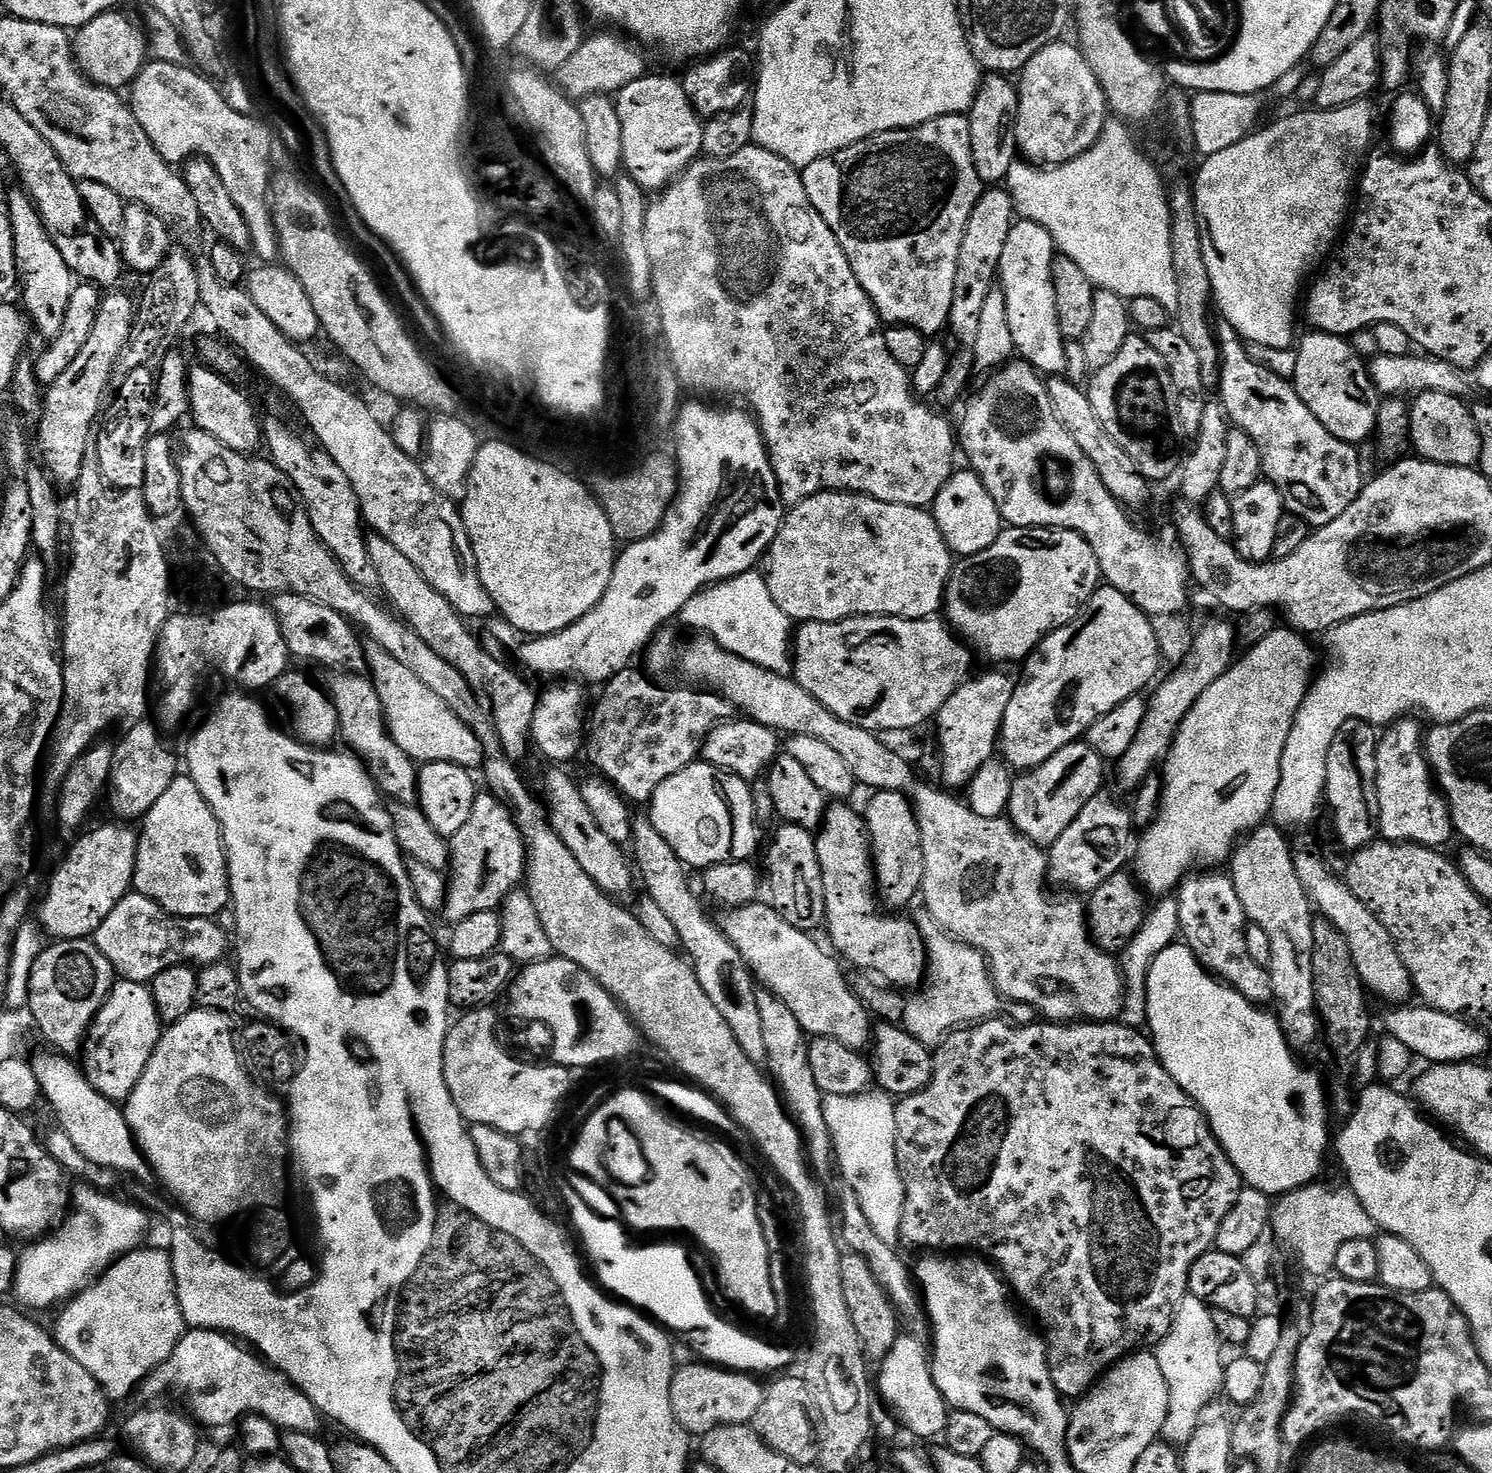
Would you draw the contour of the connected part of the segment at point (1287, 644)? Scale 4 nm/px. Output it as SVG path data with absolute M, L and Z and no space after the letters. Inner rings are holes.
M1287 626L1278 627L1275 632L1270 633L1268 637L1262 639L1257 645L1247 649L1243 653L1245 656L1241 660L1239 657L1232 667L1226 670L1226 674L1222 674L1222 678L1218 678L1218 682L1214 682L1214 686L1209 686L1202 693L1202 698L1198 698L1198 702L1194 702L1190 714L1186 714L1186 718L1174 738L1172 748L1168 752L1168 758L1162 765L1163 792L1160 796L1160 804L1155 819L1143 829L1142 834L1144 834L1144 837L1141 840L1139 837L1138 847L1134 852L1134 864L1136 860L1134 875L1145 893L1152 895L1153 892L1156 898L1163 897L1160 896L1163 892L1169 891L1168 893L1171 893L1179 885L1180 881L1193 870L1212 870L1215 869L1212 868L1215 864L1227 865L1242 834L1253 832L1255 828L1260 827L1271 817L1272 803L1280 785L1280 767L1284 761L1286 738L1290 738L1290 730L1294 726L1296 715L1300 713L1300 707L1304 705L1304 700L1308 697L1308 690L1314 683L1314 673L1318 668L1316 652L1304 640L1307 639L1301 633Z

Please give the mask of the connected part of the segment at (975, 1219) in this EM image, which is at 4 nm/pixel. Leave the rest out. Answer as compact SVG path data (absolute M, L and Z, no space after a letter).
M993 1018L993 1019L990 1019L990 1020L982 1020L982 1021L980 1021L980 1023L978 1023L978 1024L973 1024L973 1025L971 1025L971 1026L965 1026L965 1027L962 1027L962 1028L958 1028L958 1029L955 1029L955 1030L953 1030L953 1031L951 1031L951 1032L949 1032L949 1033L948 1033L948 1035L947 1035L947 1036L945 1036L945 1037L944 1037L944 1039L943 1039L943 1041L942 1041L942 1043L941 1043L941 1044L940 1044L940 1045L939 1045L939 1047L937 1047L937 1048L940 1048L940 1047L941 1047L941 1048L940 1048L940 1049L938 1049L938 1050L937 1050L937 1049L935 1049L935 1052L934 1052L934 1055L933 1055L933 1058L932 1058L932 1077L931 1077L931 1078L930 1078L930 1082L929 1082L929 1083L928 1083L928 1084L927 1084L927 1086L925 1086L925 1087L924 1087L924 1089L922 1089L922 1091L921 1091L921 1092L919 1092L919 1093L918 1093L918 1094L914 1094L914 1095L913 1095L913 1096L905 1096L905 1097L903 1097L903 1099L901 1099L901 1100L900 1100L900 1101L899 1101L899 1103L897 1103L897 1104L896 1104L896 1161L897 1161L897 1162L898 1162L898 1166L899 1166L899 1167L900 1167L900 1177L901 1177L901 1178L902 1178L902 1179L903 1179L903 1180L904 1180L904 1209L903 1209L903 1210L902 1210L902 1226L901 1226L901 1227L900 1227L900 1238L901 1238L901 1241L903 1241L903 1243L904 1243L904 1244L905 1244L905 1245L906 1245L906 1244L907 1244L907 1243L908 1243L908 1244L909 1244L909 1246L910 1246L910 1247L912 1247L912 1248L928 1248L928 1249L924 1249L924 1250L940 1250L940 1249L936 1249L936 1248L964 1248L964 1249L960 1249L960 1250L967 1250L967 1251L968 1251L968 1252L969 1252L969 1253L972 1253L972 1254L979 1254L979 1255L980 1255L980 1256L981 1256L981 1257L984 1257L984 1258L987 1258L987 1259L988 1259L988 1260L989 1260L989 1261L991 1261L991 1263L992 1263L992 1264L993 1264L993 1265L995 1265L995 1267L996 1267L996 1268L997 1268L997 1269L998 1269L998 1271L999 1271L999 1273L1000 1273L1000 1275L1001 1275L1001 1277L1003 1277L1003 1279L1004 1279L1004 1280L1005 1280L1005 1281L1006 1281L1006 1283L1007 1283L1007 1285L1008 1285L1008 1287L1009 1287L1009 1289L1011 1289L1011 1291L1012 1291L1012 1292L1013 1292L1013 1293L1014 1293L1014 1296L1015 1296L1015 1299L1016 1299L1016 1300L1017 1300L1017 1301L1019 1301L1019 1300L1018 1300L1018 1299L1020 1299L1020 1300L1021 1300L1021 1302L1022 1302L1022 1303L1024 1303L1024 1304L1025 1304L1025 1306L1026 1306L1026 1307L1028 1307L1028 1308L1029 1308L1029 1310L1030 1310L1030 1311L1032 1311L1032 1312L1033 1312L1033 1314L1034 1314L1034 1315L1036 1315L1036 1316L1037 1316L1037 1318L1038 1318L1038 1319L1040 1319L1040 1324L1041 1324L1041 1326L1042 1326L1042 1327L1044 1327L1044 1332L1043 1332L1043 1331L1042 1331L1042 1339L1043 1339L1043 1341L1044 1341L1044 1343L1045 1343L1045 1345L1046 1345L1046 1355L1047 1355L1047 1357L1048 1357L1048 1369L1049 1369L1049 1370L1050 1370L1050 1378L1051 1378L1051 1379L1052 1379L1052 1381L1053 1381L1053 1382L1054 1382L1054 1386L1055 1386L1055 1387L1056 1387L1056 1391L1057 1391L1057 1392L1059 1392L1059 1393L1060 1393L1060 1395L1061 1395L1061 1397L1064 1397L1064 1398L1069 1398L1069 1397L1068 1397L1068 1396L1076 1396L1076 1397L1075 1397L1075 1398L1080 1398L1080 1397L1083 1397L1083 1396L1084 1396L1084 1394L1085 1394L1085 1393L1086 1393L1086 1392L1088 1392L1088 1390L1089 1390L1089 1389L1090 1389L1090 1388L1092 1388L1092 1386L1093 1386L1093 1385L1094 1385L1094 1384L1096 1384L1096 1382L1097 1382L1097 1381L1098 1381L1098 1380L1100 1380L1100 1378L1101 1378L1101 1377L1102 1377L1102 1376L1104 1376L1104 1374L1105 1374L1105 1373L1106 1373L1106 1372L1108 1372L1108 1370L1109 1370L1109 1369L1110 1369L1110 1368L1112 1368L1112 1366L1113 1366L1113 1365L1115 1365L1115 1364L1117 1364L1117 1363L1119 1363L1119 1361L1120 1361L1120 1360L1122 1360L1122 1359L1124 1359L1124 1357L1126 1357L1126 1356L1128 1356L1128 1355L1129 1355L1129 1354L1131 1354L1131 1353L1135 1353L1135 1352L1136 1352L1136 1351L1137 1351L1137 1349L1139 1349L1139 1348L1140 1348L1140 1347L1141 1347L1141 1346L1139 1346L1139 1344L1140 1344L1140 1343L1142 1343L1142 1342L1143 1342L1143 1340L1145 1340L1145 1342L1146 1342L1146 1343L1148 1343L1148 1344L1149 1344L1149 1346L1152 1346L1152 1345L1155 1345L1155 1344L1156 1344L1156 1343L1157 1343L1157 1342L1159 1342L1159 1341L1161 1341L1161 1340L1163 1340L1163 1339L1164 1339L1164 1336L1165 1336L1165 1335L1166 1335L1166 1334L1167 1334L1167 1332L1168 1332L1168 1331L1169 1331L1169 1330L1171 1330L1171 1328L1172 1328L1172 1324L1173 1324L1173 1323L1174 1323L1174 1321L1175 1321L1175 1320L1176 1320L1176 1314L1177 1314L1177 1312L1179 1312L1179 1311L1180 1311L1180 1304L1181 1304L1181 1302L1183 1302L1183 1300L1184 1300L1184 1297L1185 1297L1185 1296L1187 1296L1187 1295L1189 1295L1189 1290L1188 1290L1188 1279L1189 1279L1189 1278L1190 1278L1190 1270L1191 1270L1191 1269L1192 1269L1192 1267L1193 1267L1193 1266L1194 1266L1194 1262L1198 1262L1198 1258L1202 1258L1202 1254L1206 1254L1206 1253L1207 1253L1207 1252L1211 1252L1211 1251L1213 1251L1213 1248L1214 1248L1214 1245L1215 1245L1215 1242L1216 1242L1216 1235L1217 1235L1217 1234L1218 1234L1218 1226L1222 1226L1222 1218L1226 1218L1226 1214L1230 1214L1230 1206L1234 1206L1234 1202L1235 1202L1235 1201L1236 1201L1236 1199L1237 1199L1237 1198L1238 1198L1238 1194L1239 1194L1239 1193L1240 1193L1240 1189L1241 1189L1241 1187L1242 1187L1242 1181L1241 1181L1241 1178L1240 1178L1240 1176L1239 1176L1239 1174L1237 1174L1237 1173L1236 1173L1236 1168L1235 1168L1235 1167L1234 1167L1234 1166L1233 1166L1233 1164L1231 1164L1231 1162L1229 1162L1229 1160L1228 1160L1228 1155L1226 1155L1226 1154L1225 1154L1225 1153L1224 1153L1224 1147L1223 1147L1223 1146L1222 1146L1222 1145L1220 1145L1220 1143L1219 1143L1219 1142L1218 1142L1218 1141L1216 1141L1216 1138L1215 1138L1215 1136L1213 1136L1213 1134L1212 1134L1212 1130L1211 1130L1211 1128L1209 1128L1209 1126L1208 1126L1208 1122L1207 1122L1207 1120L1205 1120L1205 1119L1204 1119L1204 1113L1203 1113L1203 1112L1201 1112L1201 1110L1200 1110L1200 1107L1199 1107L1199 1106L1198 1106L1198 1105L1196 1105L1196 1103L1194 1103L1194 1102L1193 1102L1193 1100L1191 1100L1191 1099L1190 1099L1190 1098L1189 1098L1189 1097L1188 1097L1188 1096L1187 1096L1187 1094L1186 1094L1186 1093L1185 1093L1185 1092L1183 1092L1183 1091L1182 1091L1182 1089L1180 1089L1180 1087L1179 1087L1179 1086L1178 1086L1178 1082L1174 1082L1174 1078L1170 1078L1170 1074L1169 1074L1169 1073L1168 1073L1168 1072L1167 1072L1167 1071L1166 1071L1166 1069L1164 1069L1164 1067L1163 1067L1163 1066L1162 1066L1162 1062L1161 1062L1161 1061L1160 1061L1160 1059L1158 1059L1158 1058L1157 1058L1157 1057L1156 1057L1156 1047L1154 1047L1154 1046L1153 1046L1153 1045L1152 1045L1152 1041L1151 1041L1151 1039L1149 1039L1149 1037L1148 1037L1148 1036L1147 1036L1147 1035L1145 1035L1145 1033L1144 1033L1144 1032L1143 1032L1143 1031L1140 1031L1140 1030L1137 1030L1137 1029L1134 1029L1134 1028L1130 1028L1130 1027L1128 1027L1128 1025L1127 1025L1127 1024L1125 1024L1125 1023L1123 1023L1123 1022L1078 1022L1078 1023L1072 1023L1072 1022L1070 1022L1070 1023L1067 1023L1067 1024L1066 1024L1066 1025L1064 1025L1064 1024L1063 1024L1063 1023L1060 1023L1060 1022L1039 1022L1039 1023L1040 1023L1040 1024L1024 1024L1024 1025L1022 1025L1022 1026L1021 1026L1021 1028L1015 1028L1015 1026L1014 1026L1014 1025L1012 1025L1012 1024L1007 1024L1007 1022L1006 1022L1006 1021L1004 1021L1004 1020L1000 1020L1000 1019L1001 1019L1001 1018Z

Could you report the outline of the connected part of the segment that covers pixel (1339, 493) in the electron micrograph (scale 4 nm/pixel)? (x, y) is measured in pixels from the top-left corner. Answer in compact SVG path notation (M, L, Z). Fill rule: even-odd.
M1217 323L1215 330L1220 341L1218 400L1225 417L1254 438L1264 467L1263 479L1282 494L1285 509L1313 529L1334 522L1334 518L1340 517L1346 506L1358 498L1366 483L1357 449L1334 438L1334 434L1310 414L1310 406L1302 402L1287 379L1252 361L1247 347L1230 325Z

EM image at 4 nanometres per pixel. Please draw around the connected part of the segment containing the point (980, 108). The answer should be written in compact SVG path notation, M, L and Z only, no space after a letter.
M988 74L981 79L980 89L967 111L970 126L970 142L974 166L978 170L978 178L985 185L996 186L1007 181L1013 175L1014 165L1018 160L1016 147L1016 115L1018 114L1017 85L1012 84L1007 75Z

